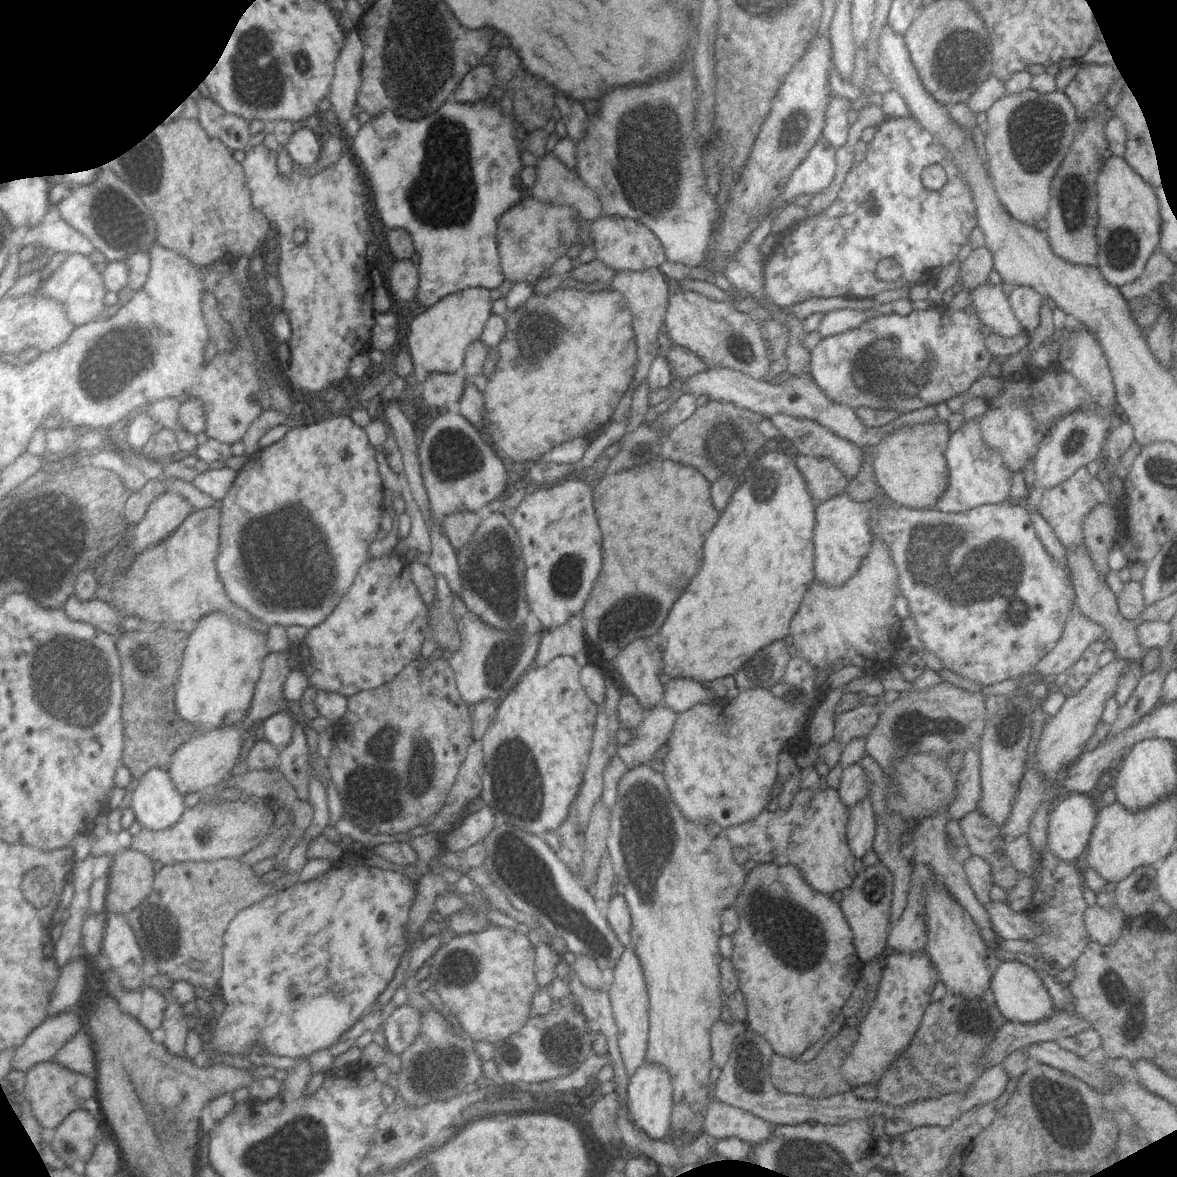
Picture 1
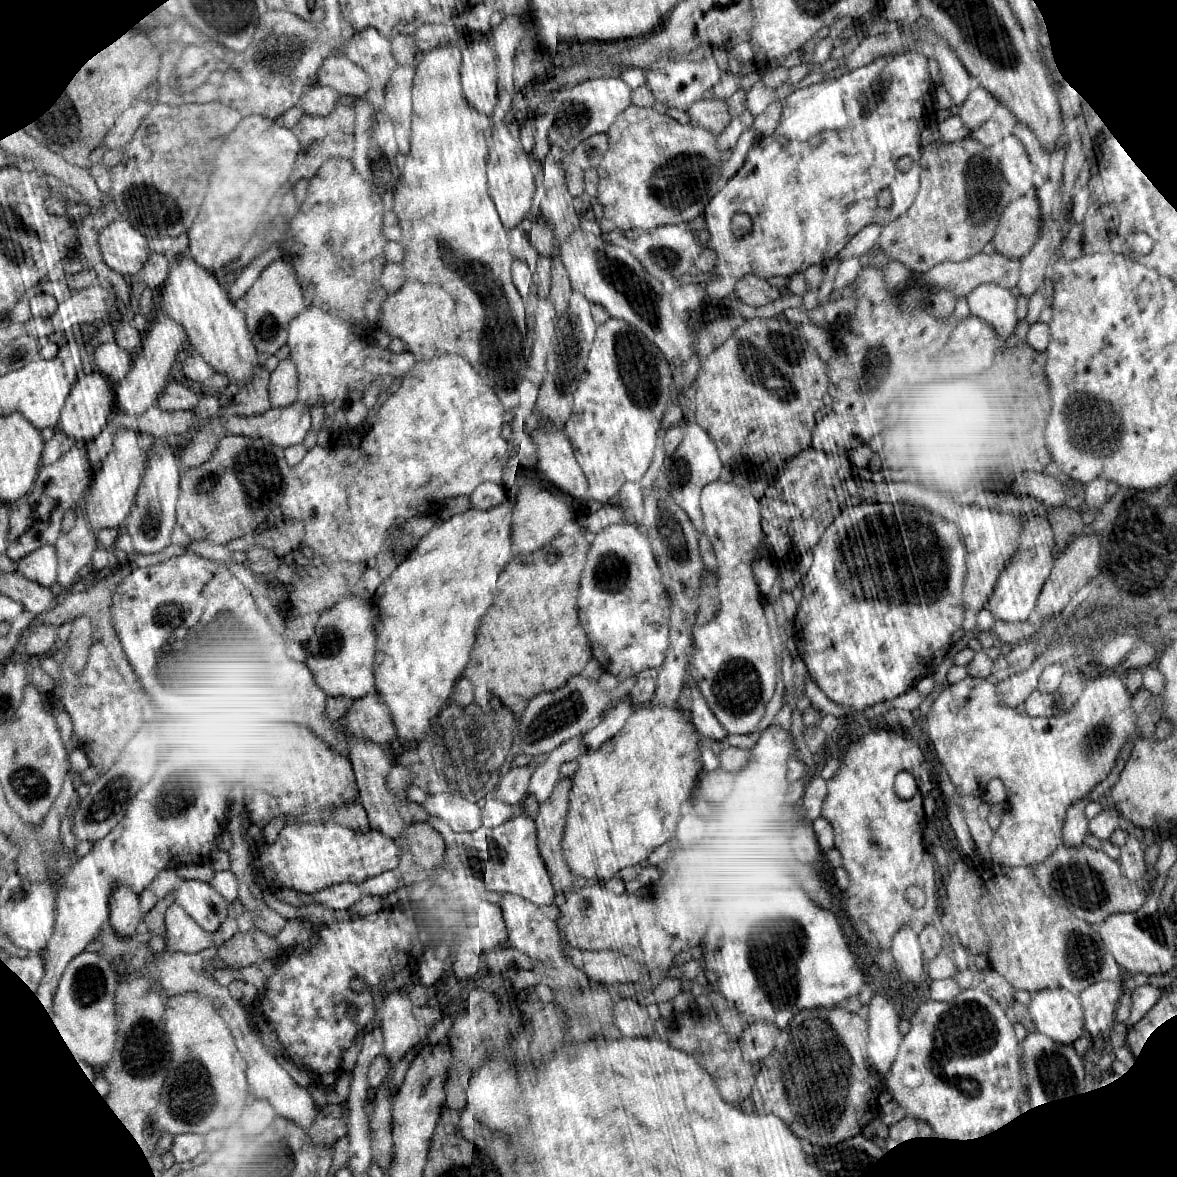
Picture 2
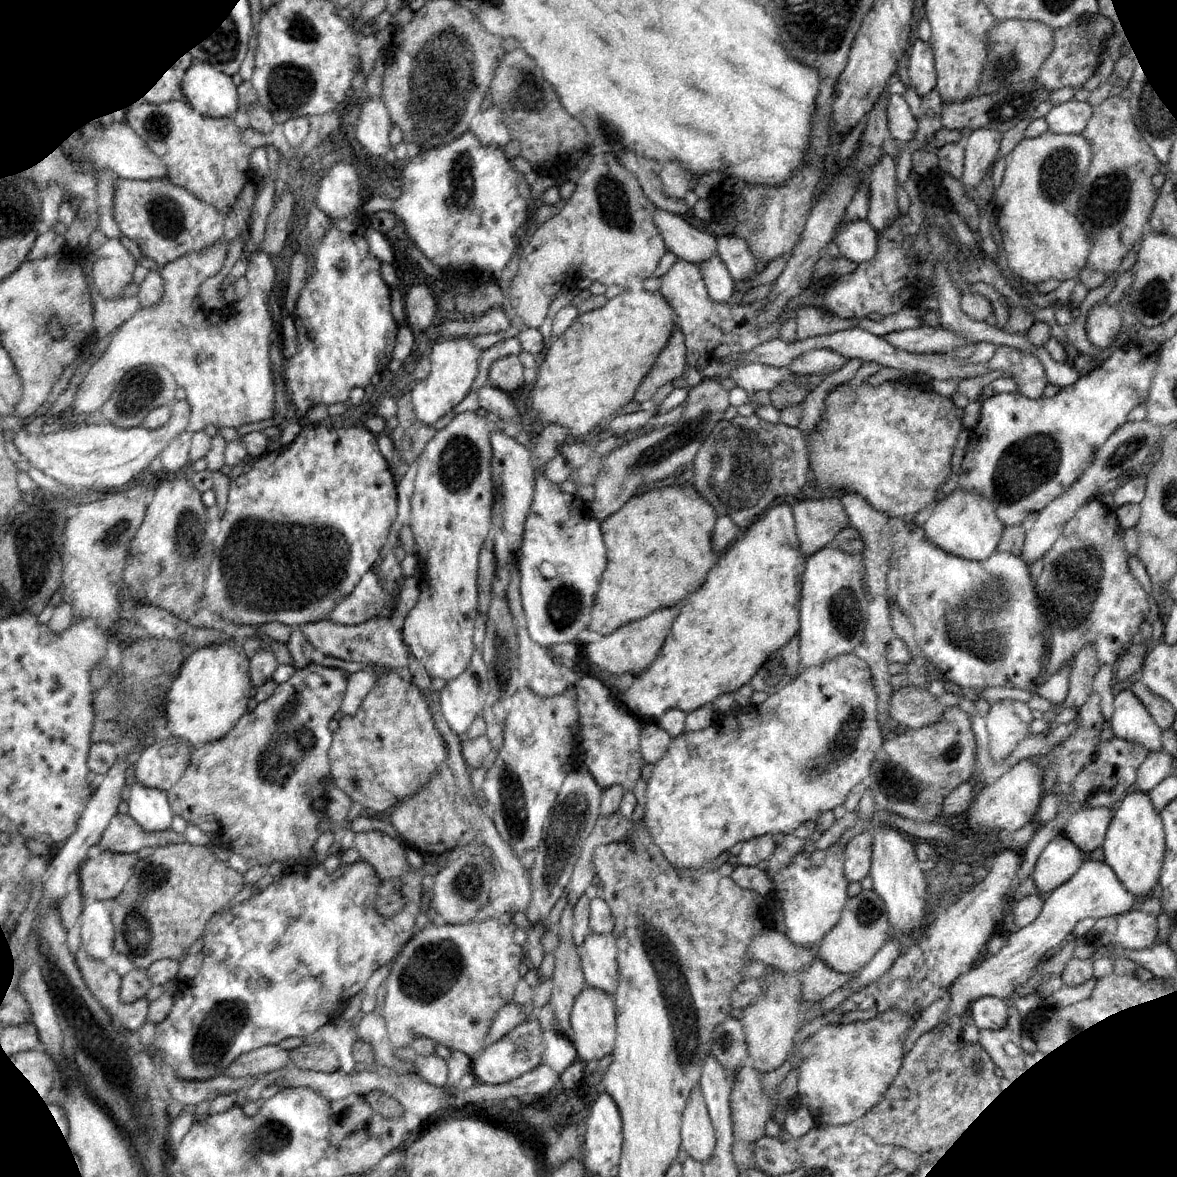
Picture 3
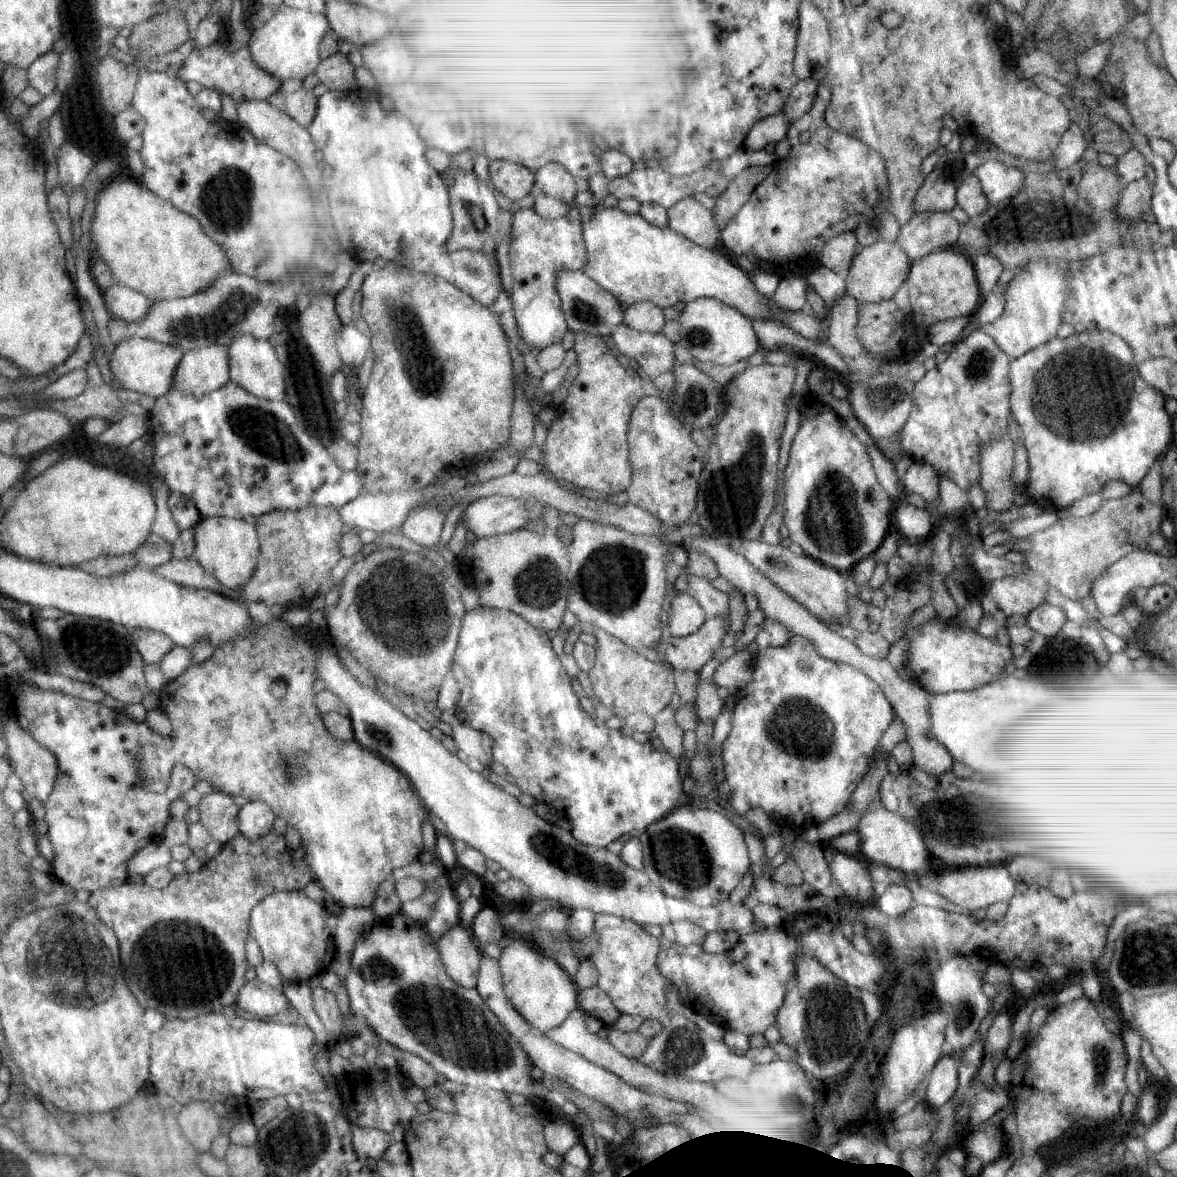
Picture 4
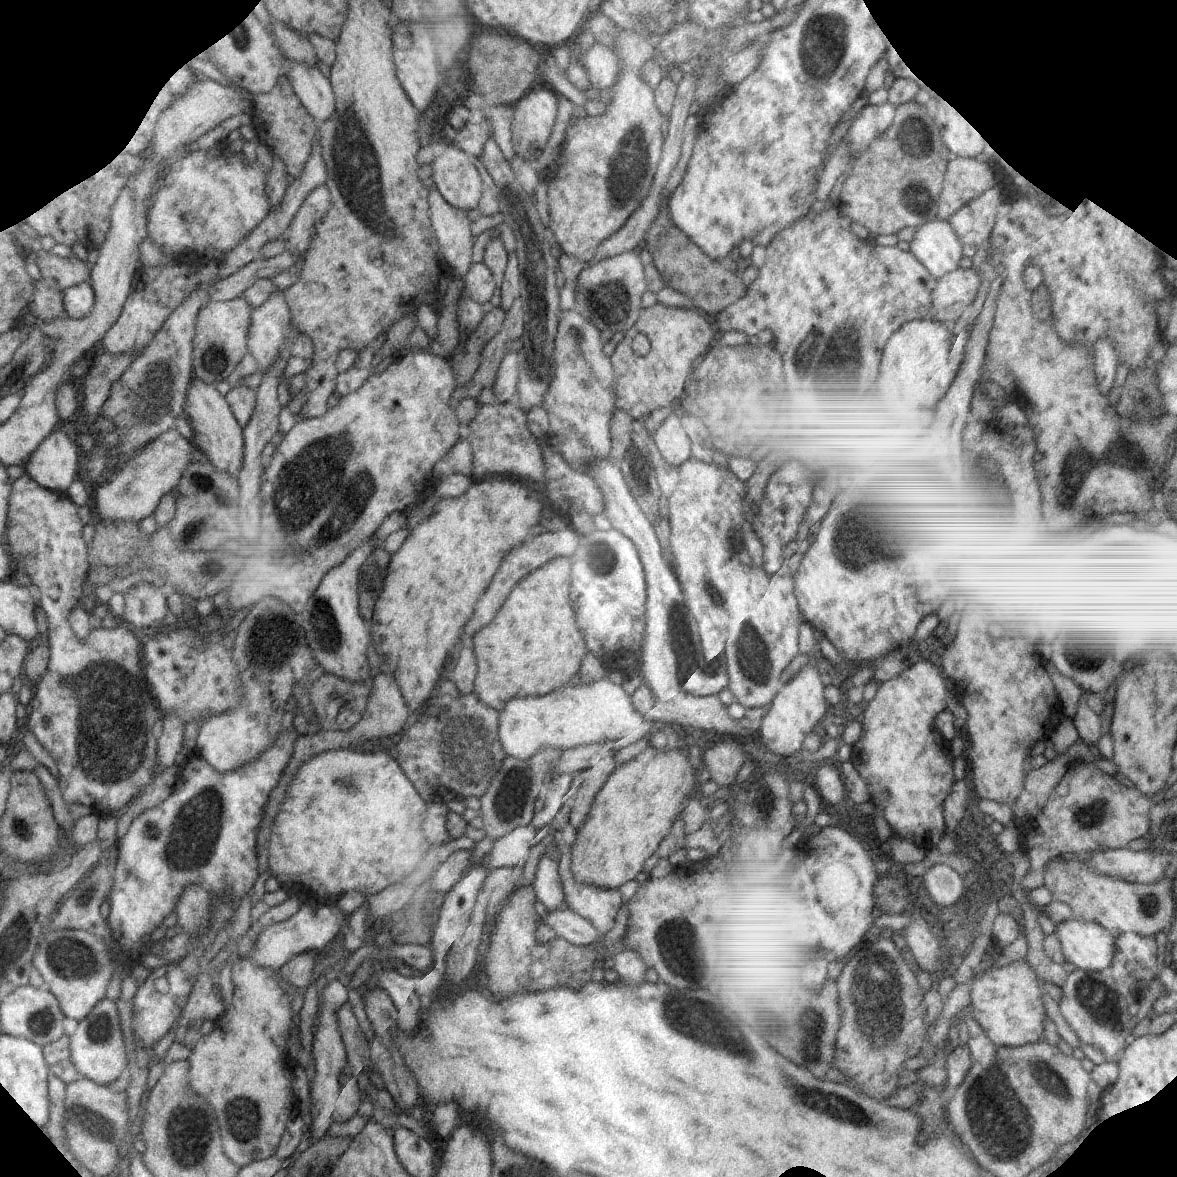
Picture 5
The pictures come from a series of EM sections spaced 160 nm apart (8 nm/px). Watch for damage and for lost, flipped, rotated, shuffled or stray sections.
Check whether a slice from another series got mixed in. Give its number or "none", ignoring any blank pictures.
4

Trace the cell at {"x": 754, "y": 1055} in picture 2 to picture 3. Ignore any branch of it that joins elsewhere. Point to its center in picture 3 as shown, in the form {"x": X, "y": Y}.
{"x": 492, "y": 130}

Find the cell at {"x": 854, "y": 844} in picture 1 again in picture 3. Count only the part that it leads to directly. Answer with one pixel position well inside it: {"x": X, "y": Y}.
{"x": 858, "y": 851}

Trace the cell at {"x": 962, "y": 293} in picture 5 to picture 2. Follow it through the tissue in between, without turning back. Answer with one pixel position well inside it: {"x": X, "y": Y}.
{"x": 968, "y": 350}

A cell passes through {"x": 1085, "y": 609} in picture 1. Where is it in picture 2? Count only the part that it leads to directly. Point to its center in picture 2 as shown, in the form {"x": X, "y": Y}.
{"x": 37, "y": 598}

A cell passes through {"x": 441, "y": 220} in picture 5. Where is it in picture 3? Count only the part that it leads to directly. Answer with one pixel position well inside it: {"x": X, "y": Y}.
{"x": 597, "y": 955}

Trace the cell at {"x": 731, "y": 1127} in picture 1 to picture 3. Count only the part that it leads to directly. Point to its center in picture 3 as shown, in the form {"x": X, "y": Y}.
{"x": 773, "y": 1157}

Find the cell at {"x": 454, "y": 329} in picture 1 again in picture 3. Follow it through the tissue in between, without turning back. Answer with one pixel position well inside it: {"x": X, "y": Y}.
{"x": 454, "y": 363}

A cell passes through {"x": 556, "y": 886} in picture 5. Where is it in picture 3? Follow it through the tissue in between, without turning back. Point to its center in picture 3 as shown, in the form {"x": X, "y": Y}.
{"x": 718, "y": 281}

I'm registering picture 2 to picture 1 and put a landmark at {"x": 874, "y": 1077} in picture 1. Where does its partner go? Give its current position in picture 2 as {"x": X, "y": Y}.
{"x": 253, "y": 144}

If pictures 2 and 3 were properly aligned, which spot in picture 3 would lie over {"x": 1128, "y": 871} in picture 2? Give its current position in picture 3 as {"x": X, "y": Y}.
{"x": 105, "y": 211}

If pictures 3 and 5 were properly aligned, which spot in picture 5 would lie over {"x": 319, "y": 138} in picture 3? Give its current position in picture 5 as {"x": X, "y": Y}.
{"x": 980, "y": 938}

